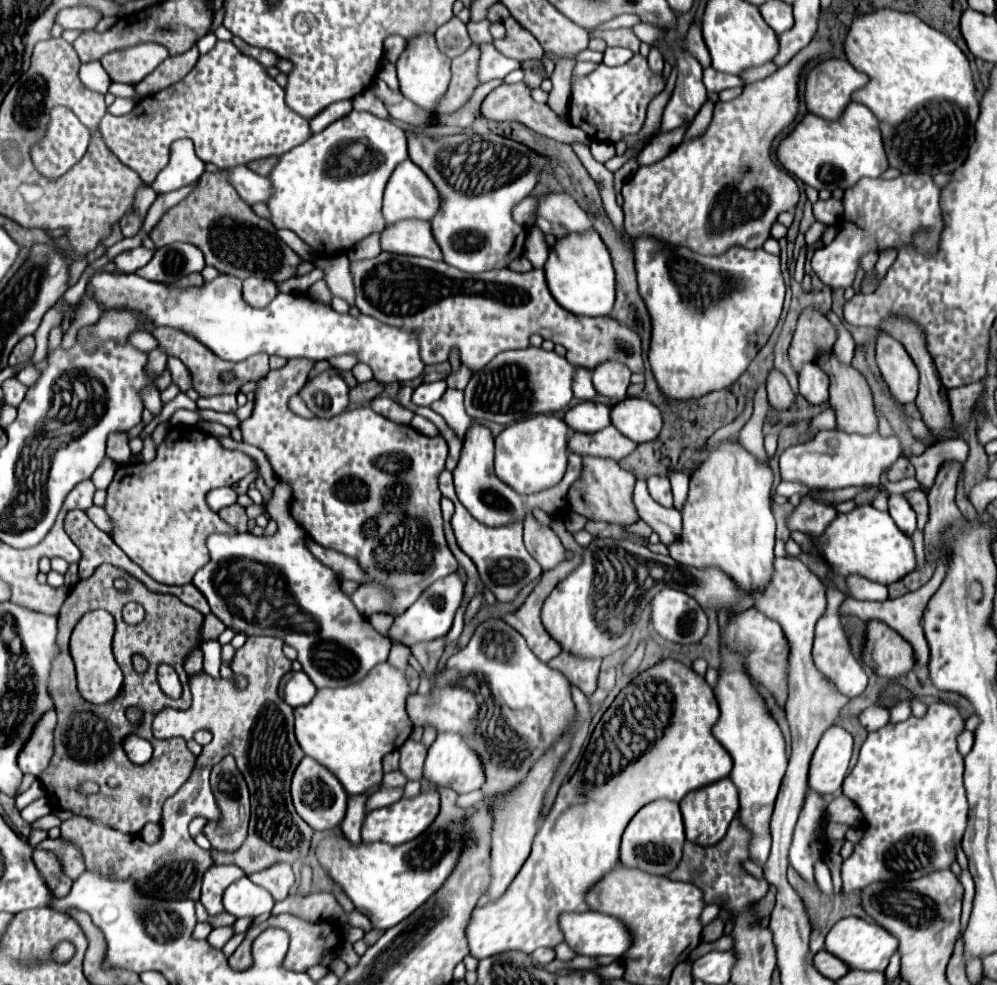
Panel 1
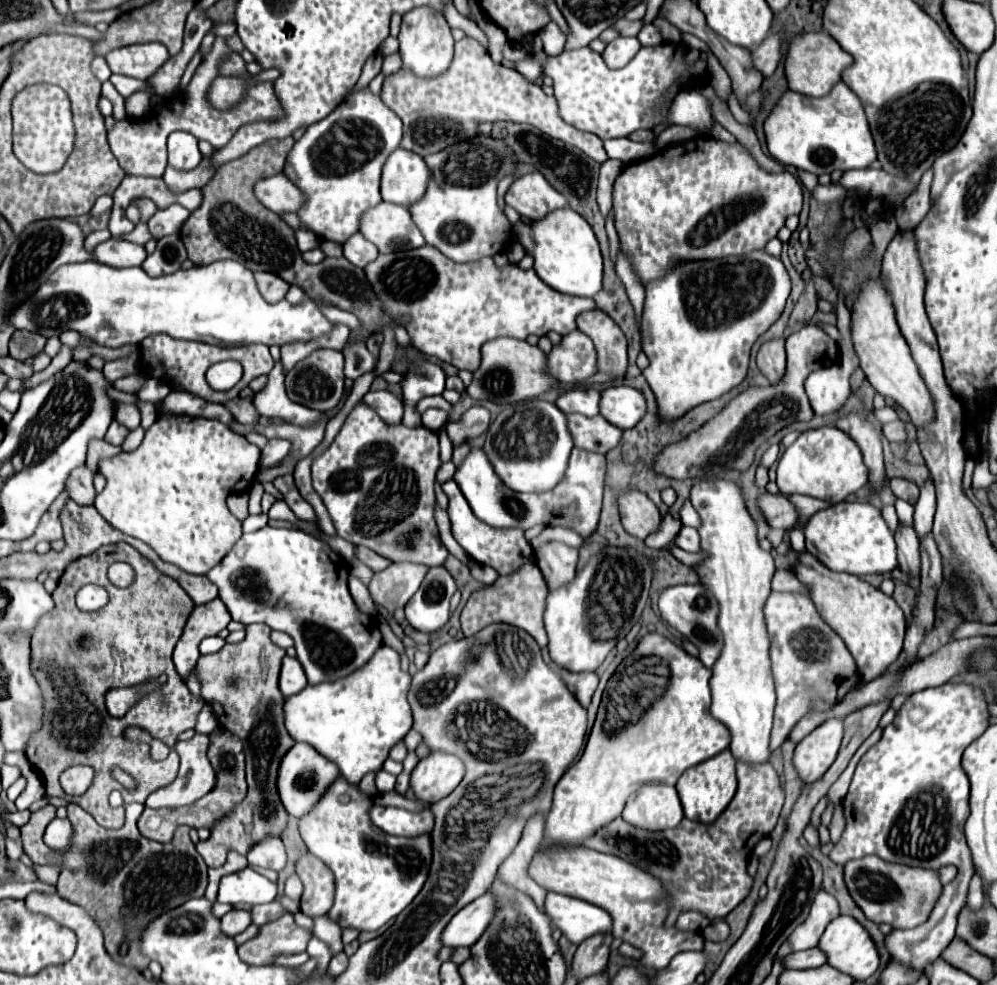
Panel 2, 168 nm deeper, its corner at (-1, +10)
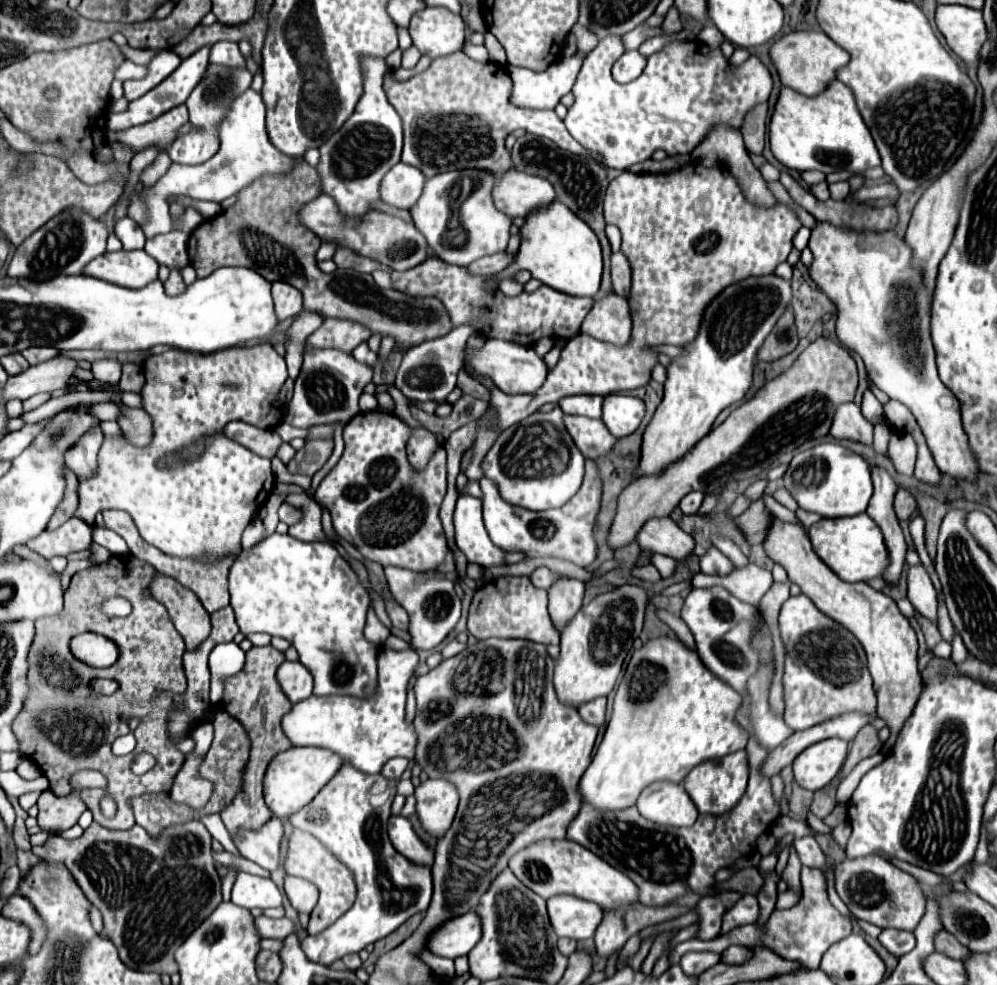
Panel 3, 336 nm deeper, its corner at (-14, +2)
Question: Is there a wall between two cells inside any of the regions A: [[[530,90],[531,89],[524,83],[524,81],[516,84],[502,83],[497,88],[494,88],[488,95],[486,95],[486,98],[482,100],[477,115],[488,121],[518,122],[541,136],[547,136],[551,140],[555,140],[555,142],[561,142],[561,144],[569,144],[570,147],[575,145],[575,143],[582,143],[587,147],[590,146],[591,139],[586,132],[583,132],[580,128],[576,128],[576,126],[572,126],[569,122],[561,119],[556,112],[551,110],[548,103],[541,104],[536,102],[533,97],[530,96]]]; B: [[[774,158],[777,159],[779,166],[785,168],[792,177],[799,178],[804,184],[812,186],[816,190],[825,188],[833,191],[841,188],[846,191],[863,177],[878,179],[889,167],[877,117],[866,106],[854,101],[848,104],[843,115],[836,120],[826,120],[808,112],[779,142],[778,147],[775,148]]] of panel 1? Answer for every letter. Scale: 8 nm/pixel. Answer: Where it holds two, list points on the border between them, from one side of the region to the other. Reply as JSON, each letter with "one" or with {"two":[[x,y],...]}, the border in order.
{"A":"one","B":"one"}

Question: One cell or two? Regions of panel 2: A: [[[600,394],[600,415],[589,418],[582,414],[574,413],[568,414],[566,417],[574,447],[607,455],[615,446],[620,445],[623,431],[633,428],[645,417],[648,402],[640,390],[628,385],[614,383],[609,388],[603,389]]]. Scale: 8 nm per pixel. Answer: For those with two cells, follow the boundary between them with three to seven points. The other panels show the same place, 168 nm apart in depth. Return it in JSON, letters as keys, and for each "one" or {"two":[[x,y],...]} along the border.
{"A":{"two":[[600,415],[612,422],[623,430]]}}

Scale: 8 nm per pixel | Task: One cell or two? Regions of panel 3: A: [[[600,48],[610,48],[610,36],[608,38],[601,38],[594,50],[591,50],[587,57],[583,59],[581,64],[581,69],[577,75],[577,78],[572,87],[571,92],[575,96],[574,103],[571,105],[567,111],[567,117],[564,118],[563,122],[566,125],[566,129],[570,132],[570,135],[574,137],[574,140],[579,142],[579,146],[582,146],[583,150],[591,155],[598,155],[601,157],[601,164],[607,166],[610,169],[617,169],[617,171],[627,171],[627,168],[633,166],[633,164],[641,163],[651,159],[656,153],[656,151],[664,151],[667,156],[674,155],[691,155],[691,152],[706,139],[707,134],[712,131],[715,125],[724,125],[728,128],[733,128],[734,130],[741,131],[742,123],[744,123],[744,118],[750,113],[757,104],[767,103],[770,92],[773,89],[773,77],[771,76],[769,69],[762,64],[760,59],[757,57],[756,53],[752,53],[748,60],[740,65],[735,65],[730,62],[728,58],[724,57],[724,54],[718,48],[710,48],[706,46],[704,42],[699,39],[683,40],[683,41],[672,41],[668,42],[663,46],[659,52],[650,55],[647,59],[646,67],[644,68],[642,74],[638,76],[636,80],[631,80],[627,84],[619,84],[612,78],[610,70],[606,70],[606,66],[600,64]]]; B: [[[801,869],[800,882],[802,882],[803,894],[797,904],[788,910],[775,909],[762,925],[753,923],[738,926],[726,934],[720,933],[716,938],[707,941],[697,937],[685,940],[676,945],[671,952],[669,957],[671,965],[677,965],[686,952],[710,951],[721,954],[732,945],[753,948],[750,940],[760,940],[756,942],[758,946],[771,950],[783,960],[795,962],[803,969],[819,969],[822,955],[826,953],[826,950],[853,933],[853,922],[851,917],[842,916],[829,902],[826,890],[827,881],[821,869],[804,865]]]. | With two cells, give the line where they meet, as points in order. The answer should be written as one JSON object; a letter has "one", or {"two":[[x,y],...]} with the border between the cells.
{"A":"one","B":"one"}

